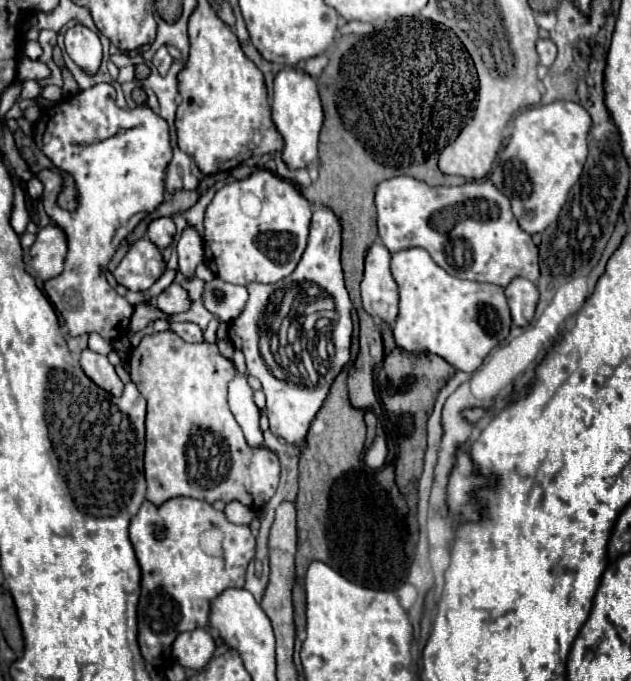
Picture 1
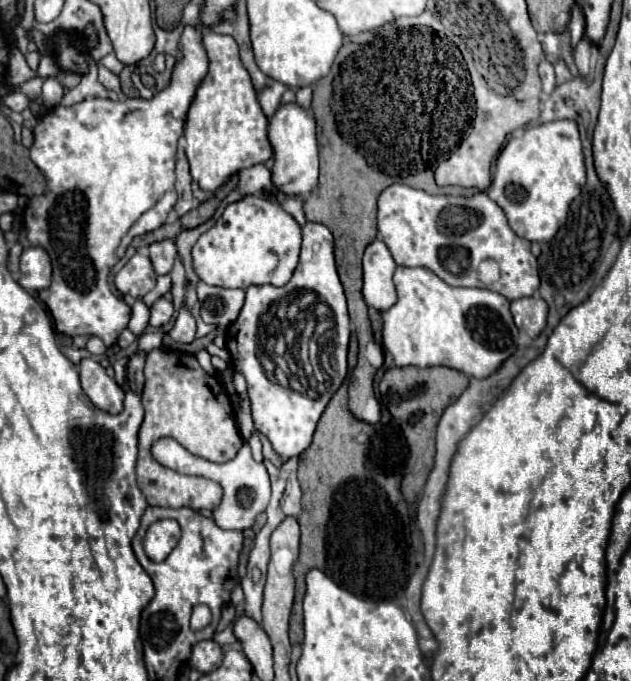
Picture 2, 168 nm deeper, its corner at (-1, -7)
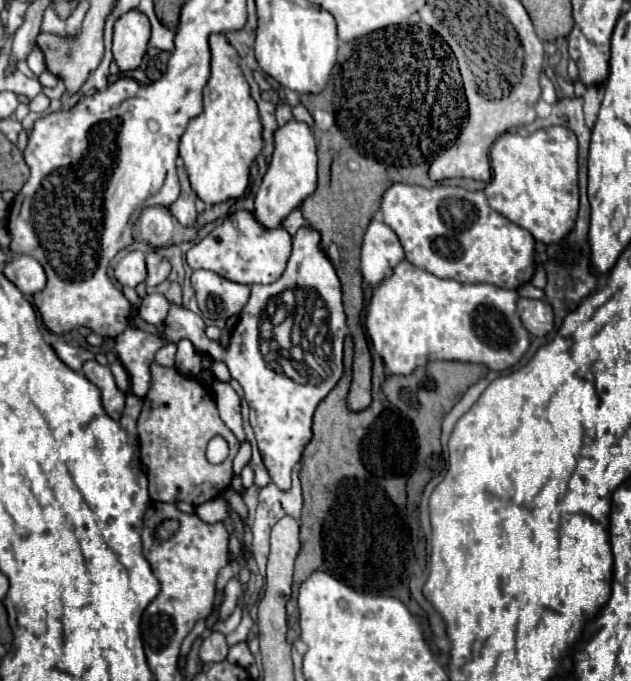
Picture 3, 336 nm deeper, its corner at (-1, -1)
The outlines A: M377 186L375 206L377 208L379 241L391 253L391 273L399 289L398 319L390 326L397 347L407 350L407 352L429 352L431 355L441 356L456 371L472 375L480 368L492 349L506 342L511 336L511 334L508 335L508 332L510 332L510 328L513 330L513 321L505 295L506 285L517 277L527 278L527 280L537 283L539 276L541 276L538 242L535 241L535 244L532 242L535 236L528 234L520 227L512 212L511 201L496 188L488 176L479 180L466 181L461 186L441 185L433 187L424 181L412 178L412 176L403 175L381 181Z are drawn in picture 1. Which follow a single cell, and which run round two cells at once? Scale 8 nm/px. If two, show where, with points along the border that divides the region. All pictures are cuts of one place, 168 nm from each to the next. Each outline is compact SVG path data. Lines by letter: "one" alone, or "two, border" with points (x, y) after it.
A: two, border (391, 253), (405, 247), (422, 247), (449, 273), (473, 281), (496, 283), (504, 288)

